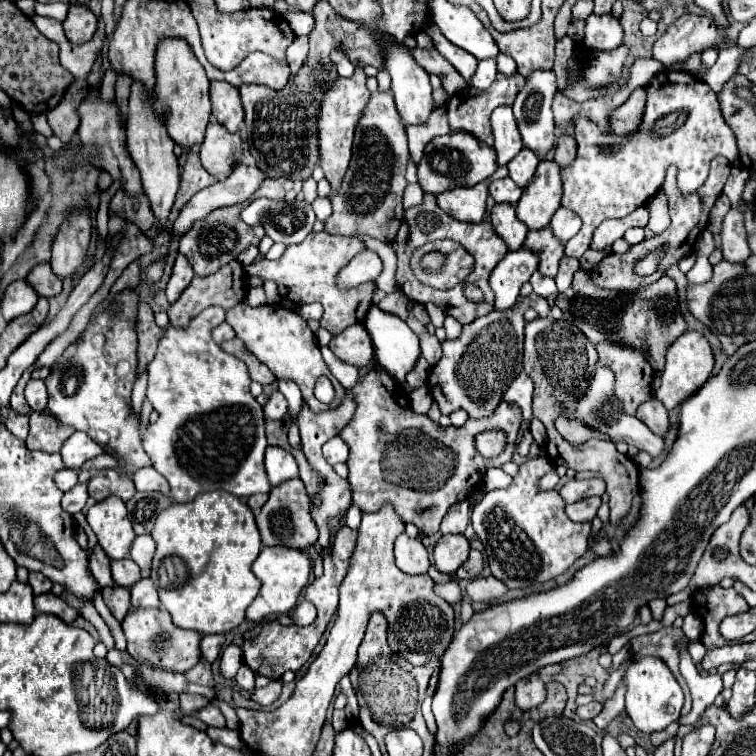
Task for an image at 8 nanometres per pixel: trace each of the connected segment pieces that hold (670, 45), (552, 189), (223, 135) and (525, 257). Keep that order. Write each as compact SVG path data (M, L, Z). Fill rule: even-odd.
M682 15L656 39L652 59L664 67L672 67L686 61L692 53L702 53L724 41L726 35L716 27L712 17Z
M540 161L532 181L524 187L524 193L516 203L516 215L528 229L544 229L560 207L560 197L560 167L554 161Z
M210 121L204 143L200 147L200 159L210 175L230 175L238 159L242 157L240 133L228 133L218 121Z
M524 247L506 253L490 277L490 287L496 295L496 309L514 307L522 283L530 279L530 275L538 269L538 263L540 259L536 253Z

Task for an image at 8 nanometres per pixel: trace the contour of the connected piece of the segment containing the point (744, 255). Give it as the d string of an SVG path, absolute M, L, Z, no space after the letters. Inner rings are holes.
M732 209L724 217L720 239L722 239L720 241L722 255L724 255L726 261L742 263L742 261L746 261L750 257L750 247L748 247L748 241L746 241L742 209Z

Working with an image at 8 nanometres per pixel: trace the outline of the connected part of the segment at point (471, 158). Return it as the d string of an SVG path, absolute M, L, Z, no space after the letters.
M452 131L448 135L432 139L426 145L424 157L418 165L418 183L424 193L440 195L448 189L456 189L456 187L474 187L480 181L492 177L496 169L498 169L496 151L492 147L484 145L484 141L472 137L470 133Z

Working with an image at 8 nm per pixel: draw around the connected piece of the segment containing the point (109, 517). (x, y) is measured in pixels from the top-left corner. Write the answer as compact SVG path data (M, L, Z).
M108 497L88 509L88 525L110 559L124 559L136 539L126 505L118 497Z

